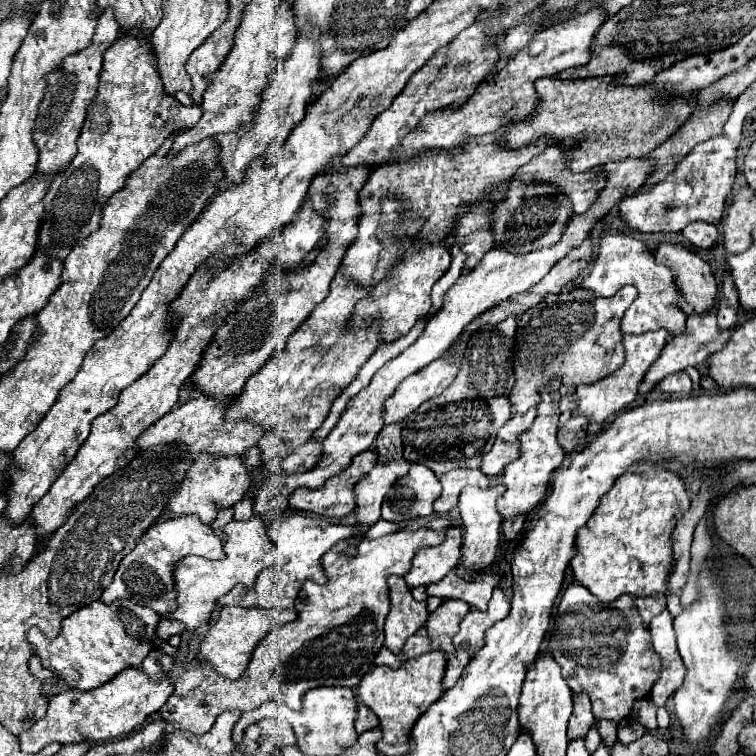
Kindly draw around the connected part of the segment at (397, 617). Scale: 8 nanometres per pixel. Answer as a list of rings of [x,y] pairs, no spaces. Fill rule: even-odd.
[[[388,577],[390,587],[390,613],[386,617],[386,647],[396,655],[400,653],[404,641],[414,635],[426,621],[428,609],[426,601],[416,601],[410,587],[402,577]]]

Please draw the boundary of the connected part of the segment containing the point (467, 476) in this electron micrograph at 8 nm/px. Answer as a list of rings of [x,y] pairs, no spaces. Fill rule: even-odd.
[[[452,469],[440,477],[442,483],[442,495],[440,495],[440,505],[450,505],[450,509],[456,507],[458,495],[466,485],[478,485],[478,487],[488,487],[488,477],[480,469]]]

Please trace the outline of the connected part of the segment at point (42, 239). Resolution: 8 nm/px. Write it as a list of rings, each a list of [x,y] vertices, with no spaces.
[[[130,33],[120,35],[114,41],[114,45],[104,53],[104,69],[100,73],[100,85],[98,85],[98,95],[94,103],[106,105],[106,113],[104,115],[94,115],[92,111],[88,113],[82,133],[78,137],[78,153],[72,159],[72,165],[68,165],[68,169],[64,169],[62,173],[56,173],[42,201],[44,219],[40,221],[40,227],[38,227],[36,251],[48,257],[56,257],[60,261],[68,257],[74,245],[82,243],[90,233],[94,233],[100,227],[104,205],[114,193],[122,191],[128,175],[136,171],[150,157],[150,153],[154,153],[163,144],[167,136],[174,131],[191,127],[202,116],[200,105],[189,108],[179,104],[173,97],[162,93],[158,57],[152,49],[152,43],[140,37],[132,37]]]

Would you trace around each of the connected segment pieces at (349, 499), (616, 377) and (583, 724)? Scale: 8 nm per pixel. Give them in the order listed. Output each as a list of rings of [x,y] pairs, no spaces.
[[[366,451],[354,457],[352,465],[344,469],[340,475],[330,477],[322,487],[318,489],[306,489],[300,487],[290,495],[290,507],[302,509],[302,511],[314,511],[324,517],[344,517],[354,507],[354,485],[356,481],[368,473],[376,465],[376,453]]]
[[[666,329],[648,331],[644,335],[624,335],[624,349],[626,349],[626,361],[624,361],[624,365],[620,369],[616,369],[614,373],[610,373],[608,377],[604,377],[602,381],[596,381],[592,385],[578,385],[576,387],[576,397],[578,397],[576,413],[588,417],[588,421],[604,423],[608,417],[612,417],[614,413],[622,411],[626,405],[630,405],[632,401],[636,401],[638,387],[640,387],[640,383],[642,383],[648,367],[656,361],[656,357],[664,349],[666,337],[668,337]]]
[[[578,693],[574,697],[574,711],[572,711],[572,717],[570,717],[570,723],[568,723],[568,739],[584,737],[588,733],[592,721],[594,721],[594,715],[592,715],[592,709],[590,709],[588,695]]]

